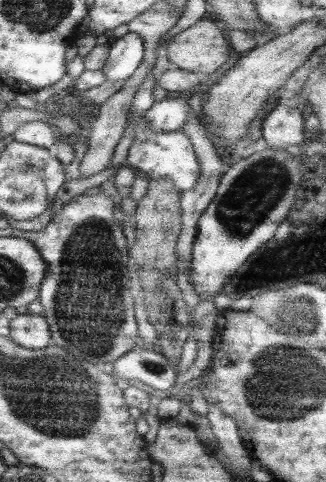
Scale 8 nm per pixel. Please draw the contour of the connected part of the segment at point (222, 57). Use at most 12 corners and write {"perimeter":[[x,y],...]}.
{"perimeter":[[202,19],[171,38],[172,67],[210,75],[228,61],[226,38]]}

